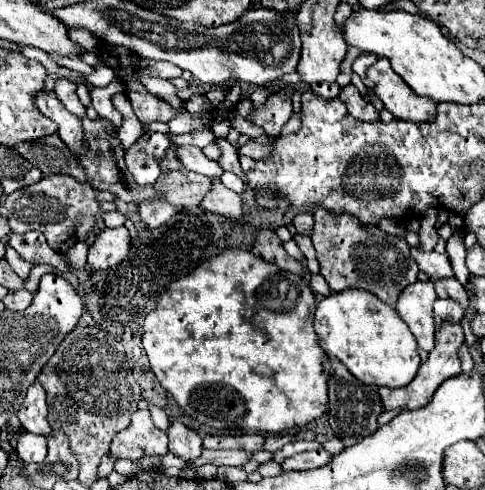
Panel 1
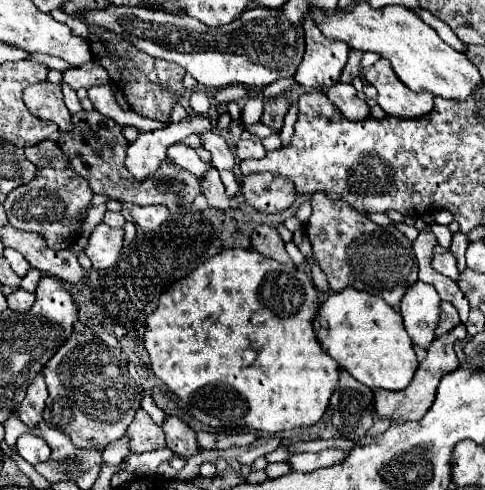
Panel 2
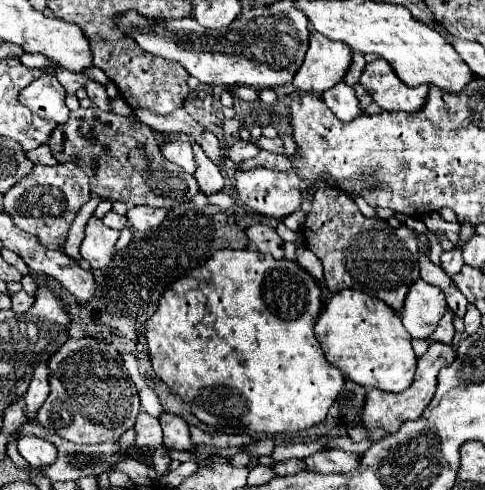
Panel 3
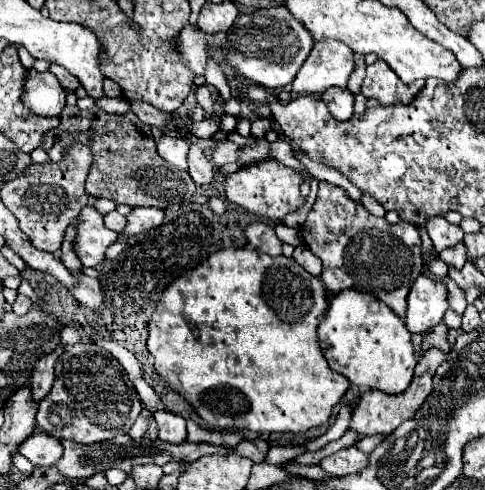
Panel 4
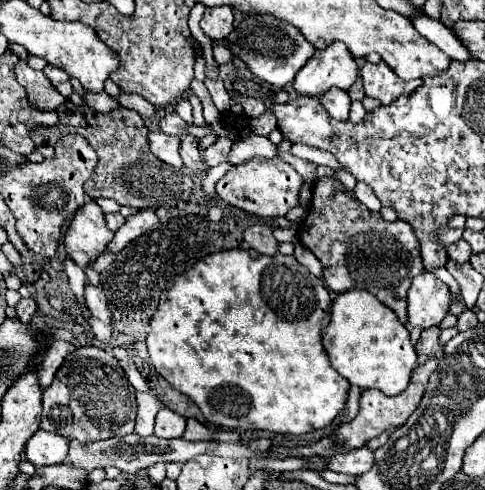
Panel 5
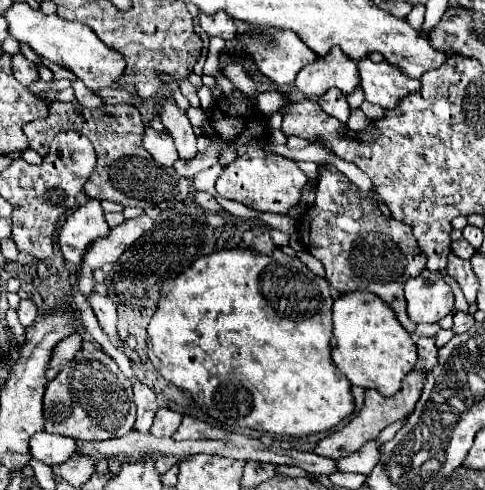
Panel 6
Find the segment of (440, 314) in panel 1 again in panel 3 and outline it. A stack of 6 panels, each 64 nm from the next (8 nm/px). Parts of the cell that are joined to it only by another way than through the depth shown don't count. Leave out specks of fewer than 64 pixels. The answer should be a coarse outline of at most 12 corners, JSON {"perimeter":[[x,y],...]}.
{"perimeter":[[446,310],[428,342],[450,344],[454,330],[452,310]]}

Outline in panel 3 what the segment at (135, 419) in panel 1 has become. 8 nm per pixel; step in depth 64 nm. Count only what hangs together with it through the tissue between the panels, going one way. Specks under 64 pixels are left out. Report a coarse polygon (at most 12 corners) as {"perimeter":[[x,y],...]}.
{"perimeter":[[138,414],[134,446],[160,448],[162,428],[158,418]]}

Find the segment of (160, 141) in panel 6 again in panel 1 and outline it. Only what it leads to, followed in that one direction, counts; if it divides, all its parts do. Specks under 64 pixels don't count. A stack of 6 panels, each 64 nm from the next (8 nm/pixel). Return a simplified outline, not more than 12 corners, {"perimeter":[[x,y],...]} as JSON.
{"perimeter":[[180,146],[182,164],[198,174],[220,178],[224,168],[196,146]]}

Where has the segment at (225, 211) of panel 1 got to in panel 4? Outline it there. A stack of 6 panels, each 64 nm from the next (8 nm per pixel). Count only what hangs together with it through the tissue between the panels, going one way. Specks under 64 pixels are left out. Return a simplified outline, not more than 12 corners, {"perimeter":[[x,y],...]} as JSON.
{"perimeter":[[192,144],[188,172],[198,186],[214,186],[216,170]]}

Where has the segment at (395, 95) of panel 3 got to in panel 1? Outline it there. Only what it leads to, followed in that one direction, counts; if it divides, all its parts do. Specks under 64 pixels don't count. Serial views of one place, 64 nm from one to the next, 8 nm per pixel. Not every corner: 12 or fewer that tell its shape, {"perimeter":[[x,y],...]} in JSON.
{"perimeter":[[388,58],[366,74],[396,118],[432,122],[438,104],[416,96]]}

